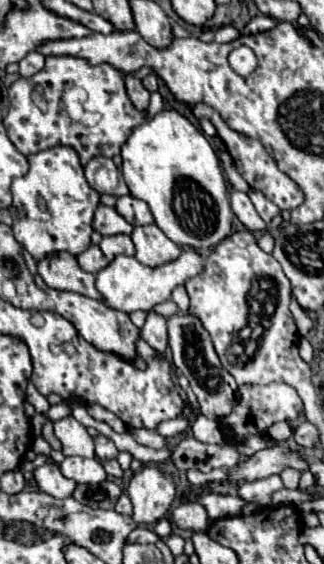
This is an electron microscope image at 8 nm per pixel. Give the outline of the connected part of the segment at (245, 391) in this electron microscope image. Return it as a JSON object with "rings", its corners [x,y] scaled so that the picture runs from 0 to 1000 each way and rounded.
{"rings":[[[821,681],[821,684],[747,684],[741,688],[741,709],[722,720],[716,734],[691,741],[691,762],[710,777],[741,780],[765,770],[802,770],[821,766],[827,755],[840,755],[858,745],[907,748],[920,734],[932,730],[932,709],[920,695],[889,681]]]}

